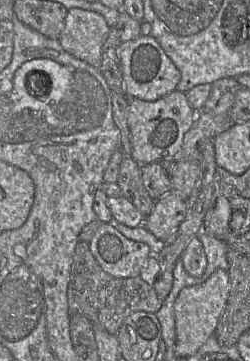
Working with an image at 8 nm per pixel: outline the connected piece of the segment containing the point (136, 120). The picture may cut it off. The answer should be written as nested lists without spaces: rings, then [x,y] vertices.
[[[177,89],[155,101],[129,99],[131,157],[140,165],[158,162],[163,158],[178,157],[184,135],[192,127],[196,115],[197,111],[190,106],[186,94]]]

